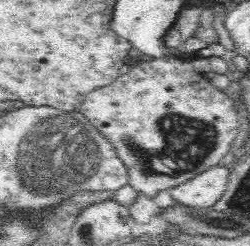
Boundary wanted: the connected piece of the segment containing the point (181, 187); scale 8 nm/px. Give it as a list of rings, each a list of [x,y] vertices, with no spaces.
[[[223,165],[202,169],[195,177],[171,186],[167,191],[178,204],[210,208],[227,189],[231,169],[232,167]]]

